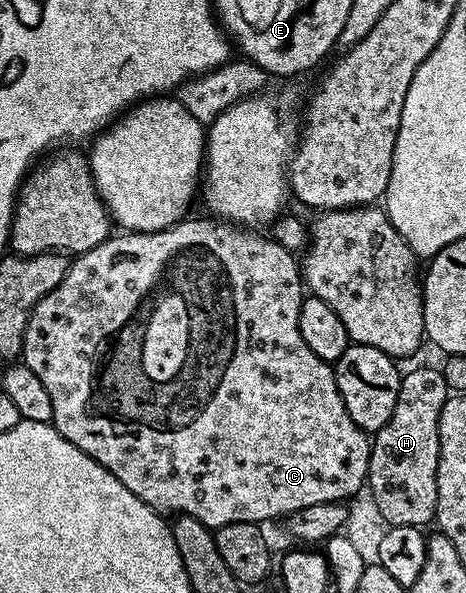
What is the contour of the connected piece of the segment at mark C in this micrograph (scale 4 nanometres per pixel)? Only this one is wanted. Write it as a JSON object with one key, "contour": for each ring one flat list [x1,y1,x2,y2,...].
{"contour":[[206,217,207,219,191,218,184,218,183,222,174,223,172,227,166,227,164,231,136,231,134,233,112,234,110,239,105,240,104,243,97,245,93,249,89,249,84,255,74,256,70,260,61,285,57,285,57,289,45,293,45,297,41,297,41,301,37,301,37,305,31,310,31,316,29,317,21,362,29,369,33,369,33,373,37,373,38,379,41,380,41,385,45,385,45,393,49,393,49,402,53,405,51,423,55,430,59,432,59,435,65,437,65,441,77,445,77,449,81,449,81,453,85,453,93,461,100,463,109,473,113,473,113,477,117,477,117,481,121,481,121,485,125,485,125,489,129,489,129,493,133,493,138,499,148,503,157,513,175,511,176,516,197,517,197,521,201,521,206,527,212,529,233,525,234,523,267,525,270,519,275,519,278,515,286,517,293,514,294,511,305,509,309,505,347,501,350,495,357,494,361,489,364,490,369,461,371,460,372,440,369,438,368,432,359,428,353,421,353,417,349,417,349,409,345,409,345,401,341,401,341,393,337,389,334,366,324,361,321,357,317,357,317,353,313,353,313,349,309,349,309,345,305,345,305,341,301,337,299,306,305,298,305,280,300,260,296,258,292,251,285,249,274,239,260,233,258,230,244,229,242,226,232,225,215,217]]}

